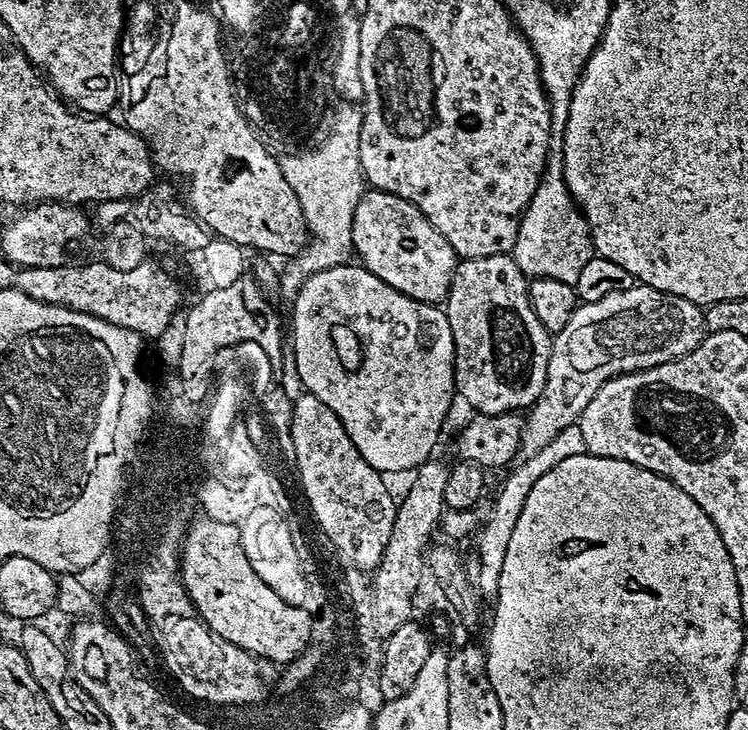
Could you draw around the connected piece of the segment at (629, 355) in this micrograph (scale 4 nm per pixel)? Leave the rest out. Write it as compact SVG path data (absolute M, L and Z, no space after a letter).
M641 283L630 290L606 294L606 298L598 298L598 302L581 303L574 310L570 322L566 322L566 326L562 326L562 330L552 336L550 366L546 366L546 386L542 386L542 394L527 409L520 439L519 459L523 461L532 458L549 446L562 430L577 423L582 410L590 406L590 398L598 394L606 381L627 372L641 372L682 358L694 351L705 335L704 308L701 305L686 298L668 296L665 292L648 288Z

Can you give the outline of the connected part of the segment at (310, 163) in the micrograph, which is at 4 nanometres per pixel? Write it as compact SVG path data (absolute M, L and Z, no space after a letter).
M344 108L344 112L340 112L340 120L336 120L336 132L332 132L332 140L324 144L324 152L320 152L320 156L284 160L282 174L286 182L290 182L290 190L298 194L310 237L305 248L291 257L289 264L292 265L288 272L279 273L279 291L285 292L288 298L295 298L306 278L339 264L347 264L353 255L354 210L358 210L358 202L366 191L364 172L360 169L360 147L356 144L356 132L362 134L363 121L363 109L352 112L352 108Z

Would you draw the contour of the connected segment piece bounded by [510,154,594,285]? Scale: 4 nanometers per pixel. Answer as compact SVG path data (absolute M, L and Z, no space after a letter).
M556 154L549 155L548 167L544 169L538 190L534 190L534 198L530 198L526 210L520 215L518 242L514 242L510 255L529 278L545 276L575 285L578 274L582 274L582 266L590 262L593 254L588 222L576 207L564 181L563 159Z

